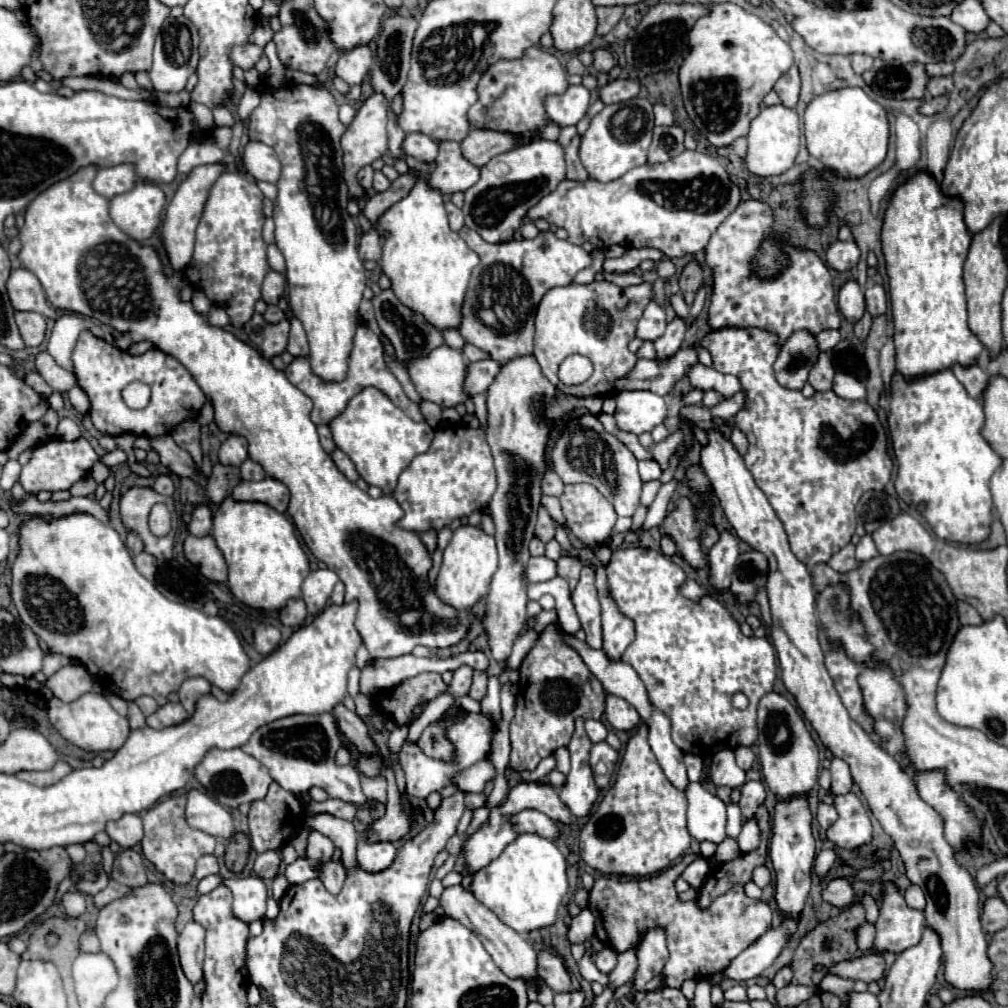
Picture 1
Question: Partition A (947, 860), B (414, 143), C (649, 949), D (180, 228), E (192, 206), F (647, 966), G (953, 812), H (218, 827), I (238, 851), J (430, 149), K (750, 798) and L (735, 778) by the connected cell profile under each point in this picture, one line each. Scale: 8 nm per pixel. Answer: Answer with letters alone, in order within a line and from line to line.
A
B J
C F
D E
G
H
I
K
L

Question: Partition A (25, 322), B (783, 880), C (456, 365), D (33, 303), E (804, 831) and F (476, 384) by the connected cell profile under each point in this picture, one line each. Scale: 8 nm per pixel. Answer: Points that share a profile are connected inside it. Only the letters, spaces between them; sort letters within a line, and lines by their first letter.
A
B E
C
D
F

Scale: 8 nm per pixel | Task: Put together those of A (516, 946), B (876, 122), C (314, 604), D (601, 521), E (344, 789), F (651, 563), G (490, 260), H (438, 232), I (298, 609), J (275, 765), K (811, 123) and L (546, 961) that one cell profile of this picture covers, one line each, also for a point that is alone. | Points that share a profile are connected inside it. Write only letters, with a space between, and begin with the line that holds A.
A
B K
C
D
E J
F
G
H
I
L

